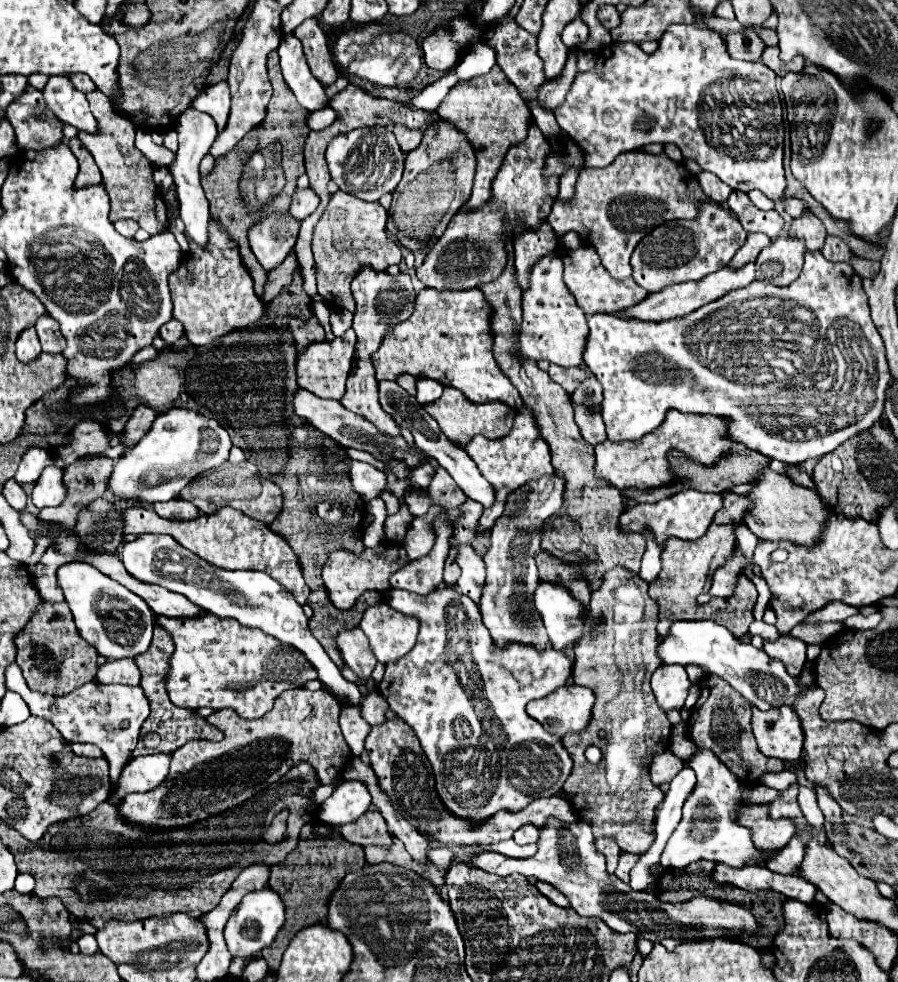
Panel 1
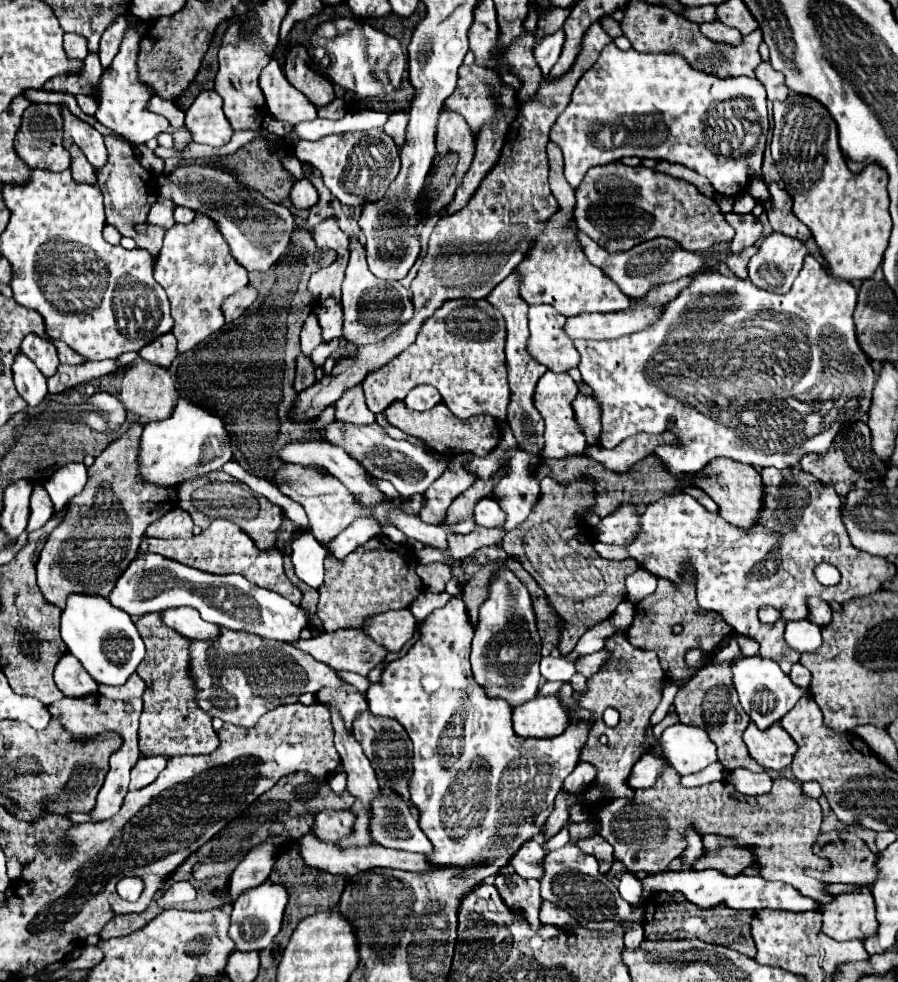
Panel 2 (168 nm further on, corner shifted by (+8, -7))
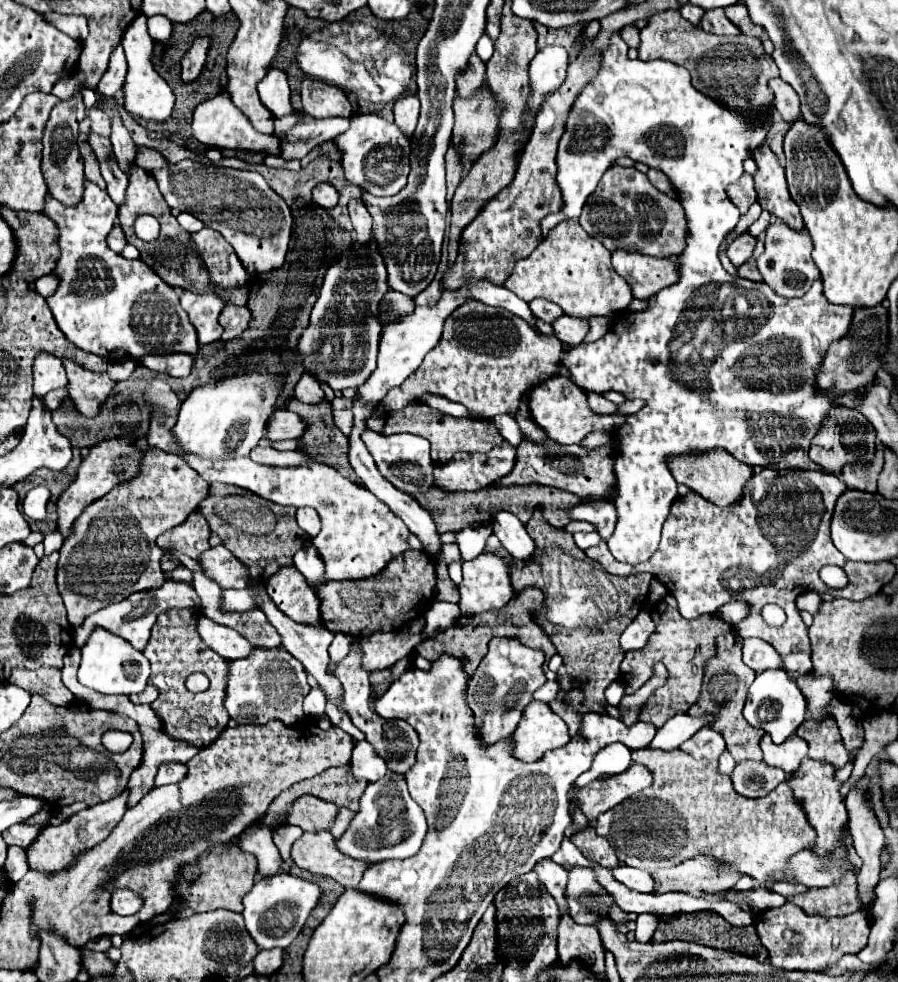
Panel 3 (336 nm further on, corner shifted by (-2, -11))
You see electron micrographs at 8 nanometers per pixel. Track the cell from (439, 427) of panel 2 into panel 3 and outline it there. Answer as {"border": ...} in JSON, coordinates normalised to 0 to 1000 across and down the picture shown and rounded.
{"border":[[[459,409],[450,418],[443,420],[432,420],[430,422],[430,434],[425,442],[443,442],[443,440],[454,440],[454,442],[465,442],[481,452],[481,468],[486,473],[497,473],[508,460],[543,460],[550,454],[557,454],[561,448],[546,428],[523,428],[523,426],[506,426],[497,424],[488,418],[481,418],[472,413],[470,409]]]}

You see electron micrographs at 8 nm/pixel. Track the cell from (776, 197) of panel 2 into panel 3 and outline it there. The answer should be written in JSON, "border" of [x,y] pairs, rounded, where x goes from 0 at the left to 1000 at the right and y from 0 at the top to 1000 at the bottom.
{"border":[[[846,149],[837,161],[844,167],[844,177],[840,179],[840,189],[844,196],[844,206],[851,214],[857,218],[866,220],[871,226],[882,230],[884,234],[893,234],[893,220],[882,204],[878,191],[875,191],[875,181],[873,181],[873,171],[864,165],[864,159],[855,149]]]}

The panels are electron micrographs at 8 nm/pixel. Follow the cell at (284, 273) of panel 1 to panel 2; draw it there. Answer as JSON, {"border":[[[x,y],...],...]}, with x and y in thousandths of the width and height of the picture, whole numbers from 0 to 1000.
{"border":[[[274,291],[274,293],[265,295],[263,299],[258,299],[256,303],[252,303],[247,308],[247,318],[249,318],[252,328],[261,328],[263,324],[267,324],[274,318],[274,314],[285,305],[285,301],[287,301],[287,297],[278,291]]]}

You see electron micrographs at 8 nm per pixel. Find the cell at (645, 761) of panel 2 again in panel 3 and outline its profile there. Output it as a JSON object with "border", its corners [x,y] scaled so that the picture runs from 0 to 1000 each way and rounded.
{"border":[[[704,778],[690,790],[684,790],[679,794],[661,794],[648,804],[639,807],[635,811],[635,823],[644,819],[657,835],[664,835],[668,827],[684,823],[699,811],[706,811],[722,800],[726,800],[726,786],[719,780]]]}

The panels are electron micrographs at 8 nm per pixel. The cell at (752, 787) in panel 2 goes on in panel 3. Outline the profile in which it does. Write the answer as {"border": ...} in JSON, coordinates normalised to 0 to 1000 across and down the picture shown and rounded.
{"border":[[[829,774],[820,778],[815,786],[815,798],[822,809],[831,813],[846,813],[857,809],[869,796],[875,794],[873,784],[857,782],[853,776],[837,776]]]}

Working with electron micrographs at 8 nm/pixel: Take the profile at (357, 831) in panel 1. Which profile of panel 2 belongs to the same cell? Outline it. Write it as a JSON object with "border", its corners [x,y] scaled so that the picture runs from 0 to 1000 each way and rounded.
{"border":[[[356,825],[350,829],[350,847],[354,853],[363,853],[367,857],[376,857],[381,851],[388,851],[394,841],[394,829],[390,825]]]}

